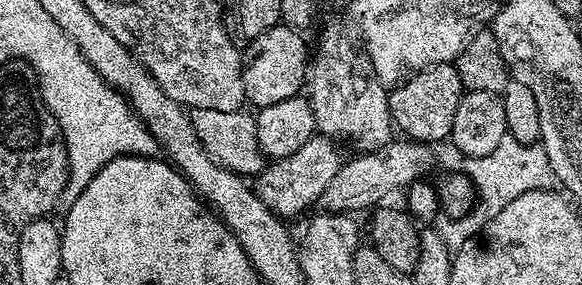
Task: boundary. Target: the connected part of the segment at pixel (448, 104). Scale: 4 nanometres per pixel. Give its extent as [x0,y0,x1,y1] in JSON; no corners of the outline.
[389,62,463,144]

